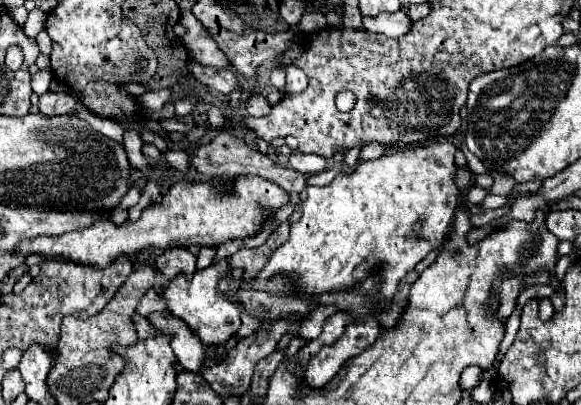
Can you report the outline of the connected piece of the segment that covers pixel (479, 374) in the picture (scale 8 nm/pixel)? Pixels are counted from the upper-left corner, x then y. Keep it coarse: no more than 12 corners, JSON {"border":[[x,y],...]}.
{"border":[[477,366],[463,370],[463,389],[473,389],[483,379],[493,381],[498,371],[494,366],[483,371]]}

